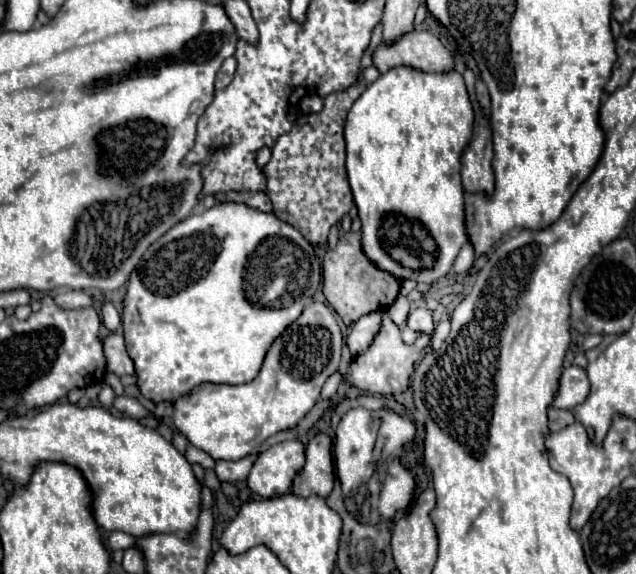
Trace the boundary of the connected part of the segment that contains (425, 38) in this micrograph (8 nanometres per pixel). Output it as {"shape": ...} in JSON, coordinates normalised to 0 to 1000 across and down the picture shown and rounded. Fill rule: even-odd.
{"shape":[[[648,52],[613,77],[597,77],[585,108],[597,125],[619,115],[648,115],[667,125],[701,125],[714,118],[711,94],[673,52]]]}

